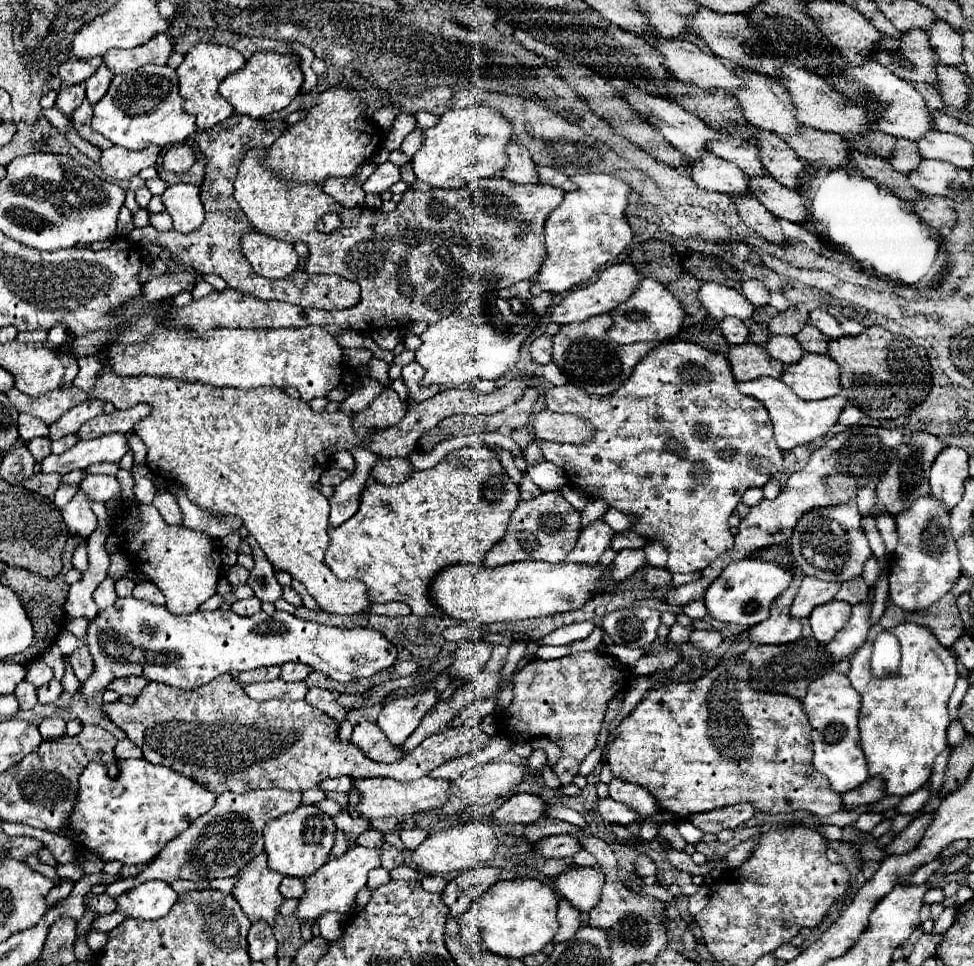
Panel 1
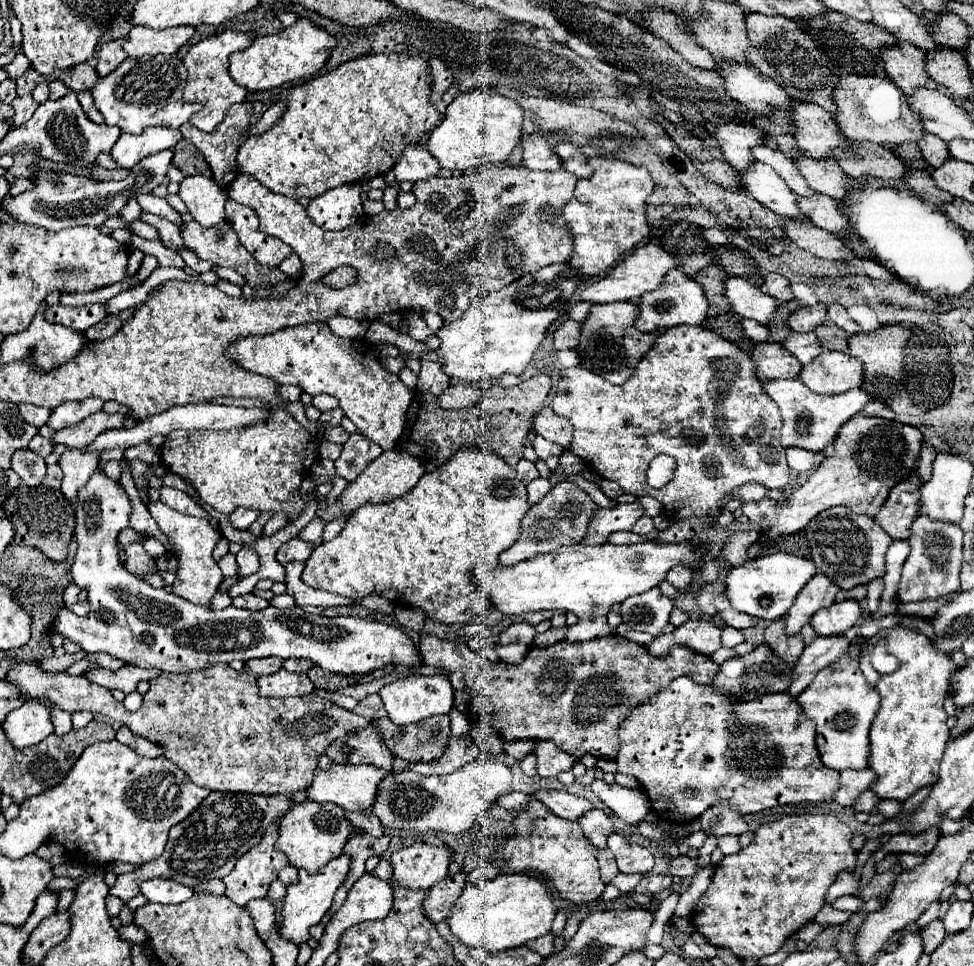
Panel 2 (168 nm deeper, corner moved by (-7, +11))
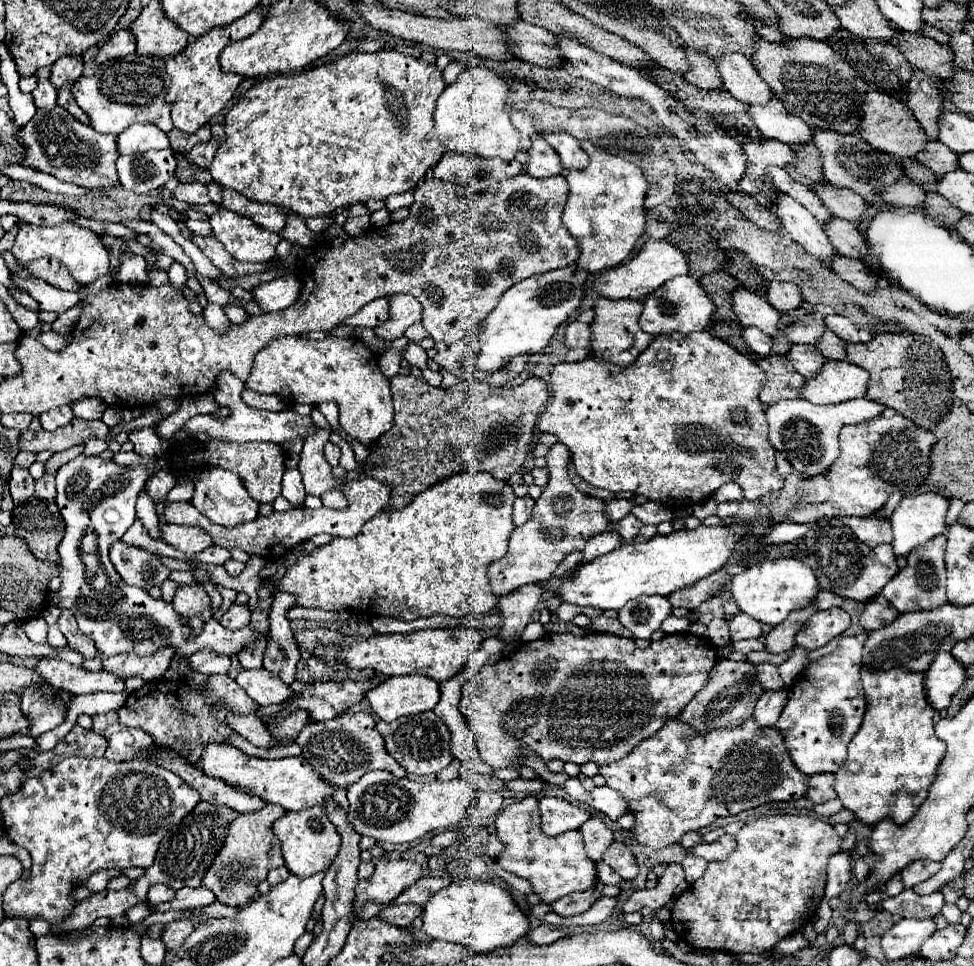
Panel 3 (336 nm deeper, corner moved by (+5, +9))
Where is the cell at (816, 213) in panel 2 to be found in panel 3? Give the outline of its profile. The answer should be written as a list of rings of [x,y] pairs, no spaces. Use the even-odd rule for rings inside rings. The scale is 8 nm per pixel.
[[[833,216],[831,222],[823,224],[823,232],[827,232],[827,238],[831,240],[833,248],[843,256],[865,258],[869,254],[861,232],[849,220]]]

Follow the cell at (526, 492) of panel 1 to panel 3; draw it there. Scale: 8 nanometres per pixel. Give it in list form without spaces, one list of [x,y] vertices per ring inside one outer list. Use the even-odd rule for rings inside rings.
[[[529,494],[523,496],[523,498],[515,498],[515,504],[513,504],[513,524],[515,526],[525,524],[525,520],[529,518],[533,506],[535,506],[535,500]]]

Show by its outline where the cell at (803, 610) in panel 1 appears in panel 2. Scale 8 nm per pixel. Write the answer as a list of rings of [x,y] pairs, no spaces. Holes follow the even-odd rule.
[[[817,574],[815,580],[807,582],[807,586],[799,592],[799,598],[791,606],[789,614],[785,616],[785,634],[795,636],[799,630],[809,624],[811,616],[827,608],[835,602],[835,594],[839,592],[839,586],[835,586],[829,578],[823,578],[823,574]]]

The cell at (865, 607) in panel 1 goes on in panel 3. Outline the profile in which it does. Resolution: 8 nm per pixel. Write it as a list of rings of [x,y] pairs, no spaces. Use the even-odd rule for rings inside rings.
[[[781,688],[779,692],[763,692],[755,706],[755,720],[761,726],[773,726],[785,702],[787,702],[787,688]]]

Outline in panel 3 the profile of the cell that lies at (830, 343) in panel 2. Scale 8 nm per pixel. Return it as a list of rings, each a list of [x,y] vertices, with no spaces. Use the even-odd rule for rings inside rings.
[[[825,330],[815,346],[827,360],[845,360],[845,342],[839,340],[839,336],[835,336],[831,330]]]

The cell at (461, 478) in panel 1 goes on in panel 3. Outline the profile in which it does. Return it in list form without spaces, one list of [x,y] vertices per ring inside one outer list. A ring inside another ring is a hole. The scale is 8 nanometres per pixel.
[[[457,472],[455,476],[443,478],[439,484],[433,484],[431,488],[427,488],[425,492],[417,494],[405,508],[401,510],[383,510],[379,512],[379,516],[371,518],[367,524],[363,524],[361,532],[355,538],[333,538],[329,544],[315,548],[311,554],[305,554],[301,558],[297,558],[297,562],[293,566],[287,568],[283,580],[279,584],[275,584],[275,590],[285,590],[285,592],[293,592],[297,594],[297,606],[311,606],[311,608],[323,608],[323,610],[353,610],[357,614],[367,614],[367,616],[391,616],[391,618],[399,618],[399,620],[417,620],[417,618],[429,618],[435,614],[441,616],[479,616],[479,614],[487,614],[497,606],[497,596],[491,592],[489,588],[489,578],[487,578],[487,566],[495,560],[499,560],[501,556],[505,556],[507,552],[507,540],[513,532],[513,488],[503,482],[503,480],[495,480],[491,474],[487,472]]]

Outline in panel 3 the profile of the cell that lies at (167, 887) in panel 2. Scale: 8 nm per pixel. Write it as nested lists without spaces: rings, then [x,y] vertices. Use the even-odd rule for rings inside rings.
[[[153,884],[147,892],[147,900],[151,904],[159,904],[159,902],[171,902],[175,898],[175,890],[165,886],[165,884]]]

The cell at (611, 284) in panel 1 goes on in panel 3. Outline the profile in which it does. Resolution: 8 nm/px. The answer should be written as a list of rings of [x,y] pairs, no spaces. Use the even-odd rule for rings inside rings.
[[[647,240],[643,244],[643,248],[627,262],[605,270],[593,284],[593,292],[607,298],[607,300],[623,300],[623,298],[631,298],[631,300],[643,300],[643,296],[647,298],[655,288],[659,288],[663,282],[671,280],[673,276],[679,274],[687,274],[689,272],[689,262],[687,258],[681,254],[681,250],[665,240]]]

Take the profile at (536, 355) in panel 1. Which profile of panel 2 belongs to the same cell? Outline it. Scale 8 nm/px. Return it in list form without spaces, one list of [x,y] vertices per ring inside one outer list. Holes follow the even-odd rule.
[[[565,320],[559,326],[559,330],[553,334],[553,344],[555,344],[557,350],[575,348],[579,344],[579,334],[581,334],[581,322]]]

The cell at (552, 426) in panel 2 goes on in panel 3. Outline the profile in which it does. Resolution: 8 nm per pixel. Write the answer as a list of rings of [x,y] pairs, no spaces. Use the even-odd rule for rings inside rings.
[[[555,442],[545,458],[549,468],[549,484],[543,488],[543,494],[537,500],[531,518],[523,526],[513,530],[509,538],[509,552],[487,568],[491,590],[497,598],[513,592],[523,584],[547,580],[569,552],[583,550],[583,542],[589,536],[609,530],[609,520],[603,510],[605,504],[597,498],[585,496],[571,484],[567,462],[573,462],[573,458],[565,444]]]

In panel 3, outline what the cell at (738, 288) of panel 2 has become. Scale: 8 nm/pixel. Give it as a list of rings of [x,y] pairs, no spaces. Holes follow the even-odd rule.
[[[737,288],[733,294],[733,312],[737,314],[741,326],[755,326],[761,332],[775,336],[777,334],[777,322],[779,322],[779,312],[761,296]]]

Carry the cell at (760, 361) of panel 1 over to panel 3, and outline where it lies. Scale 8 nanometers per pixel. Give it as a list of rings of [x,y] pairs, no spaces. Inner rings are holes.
[[[771,354],[761,358],[757,364],[767,376],[759,392],[763,404],[773,404],[783,398],[799,398],[799,388],[803,386],[805,378],[793,368],[793,364],[785,356]]]

